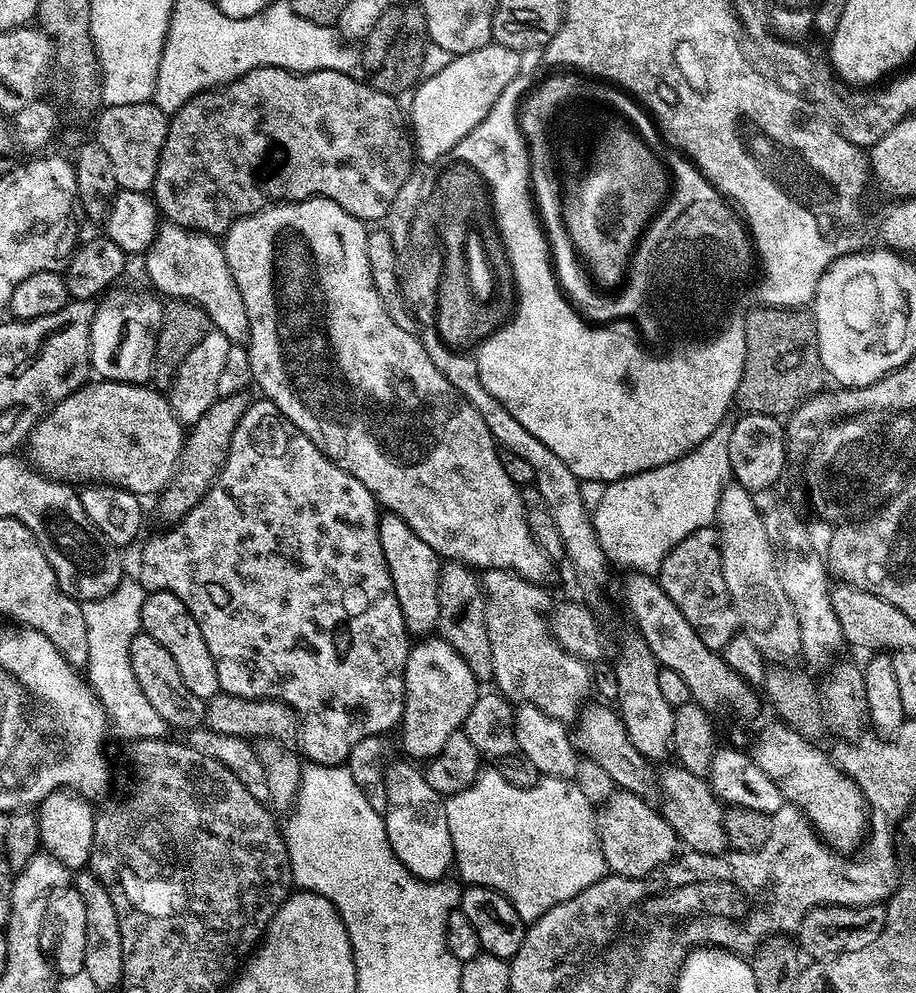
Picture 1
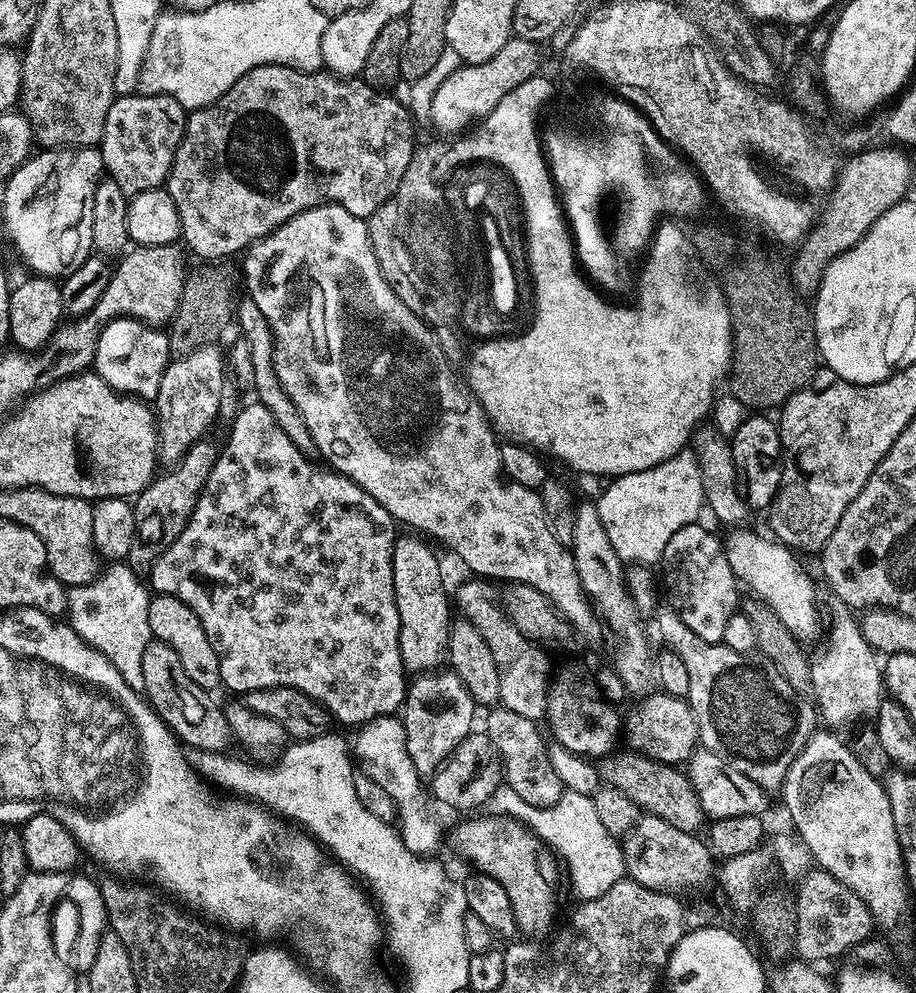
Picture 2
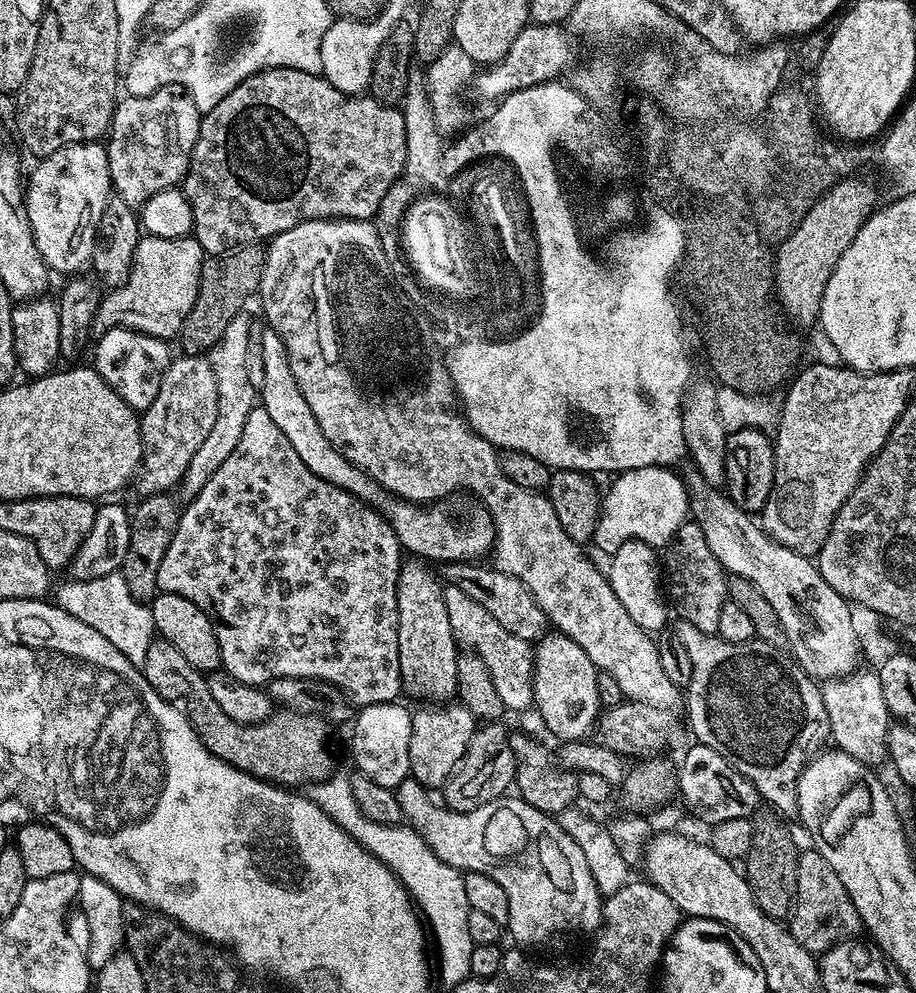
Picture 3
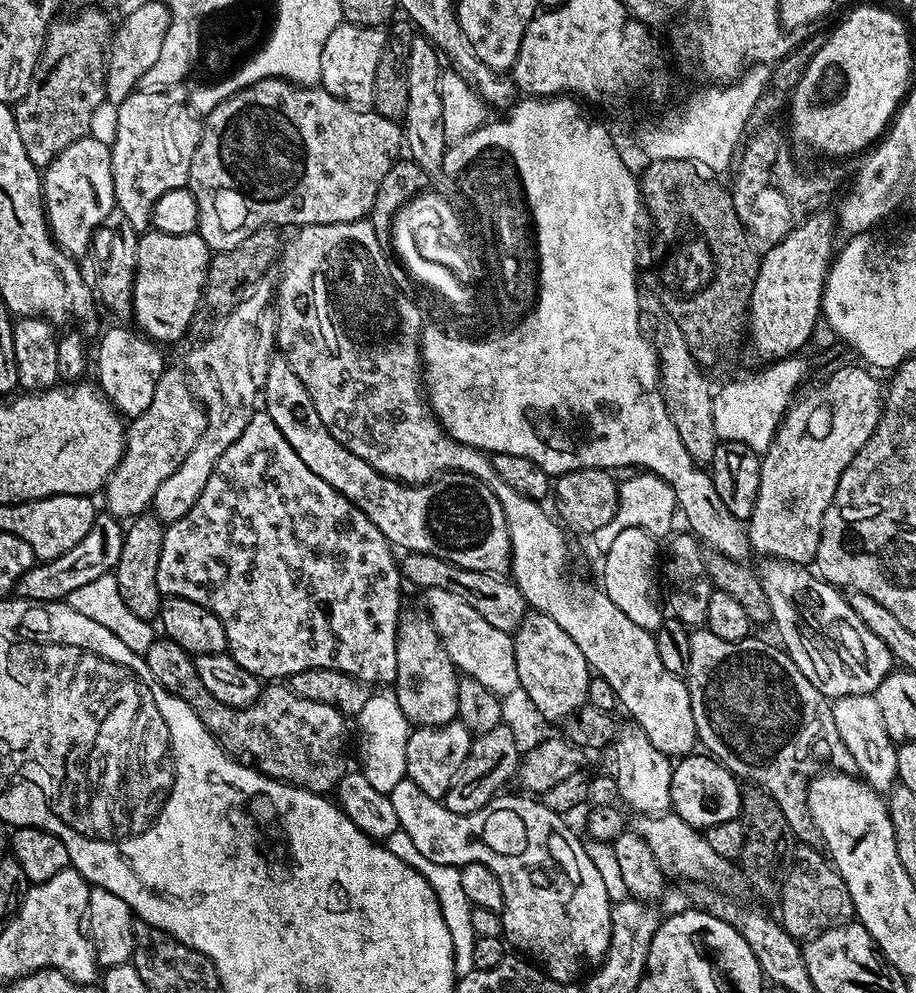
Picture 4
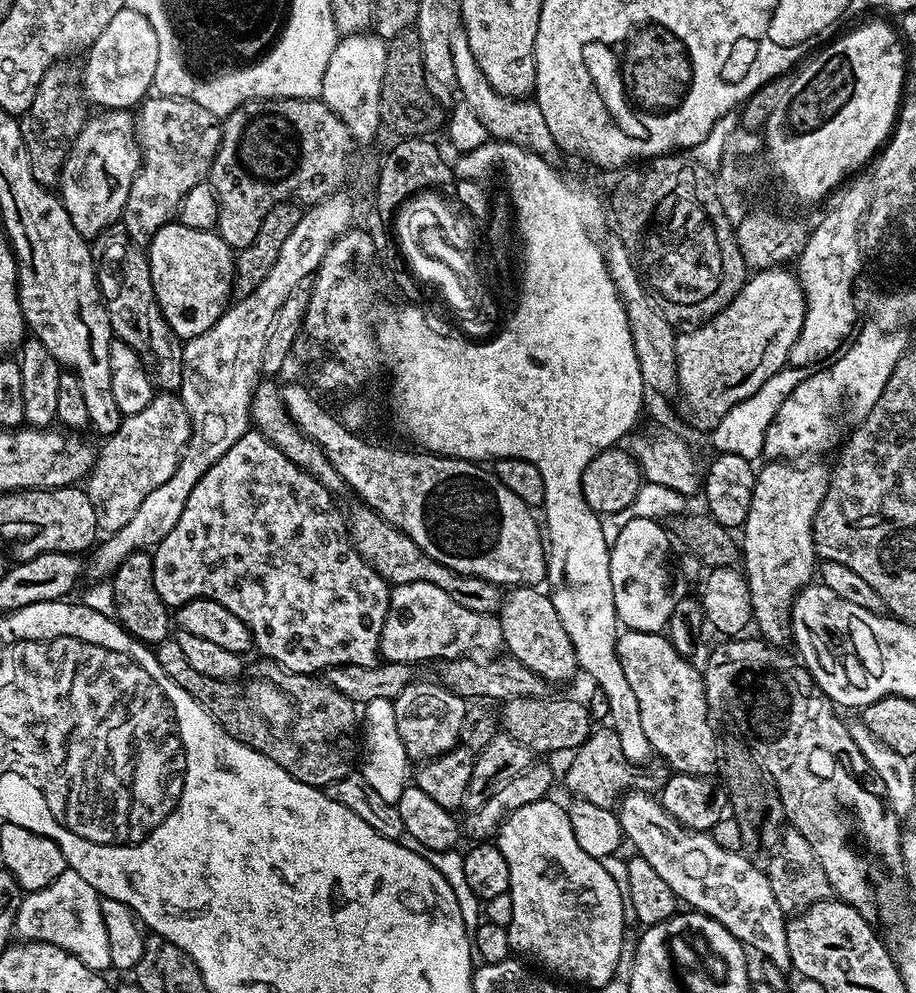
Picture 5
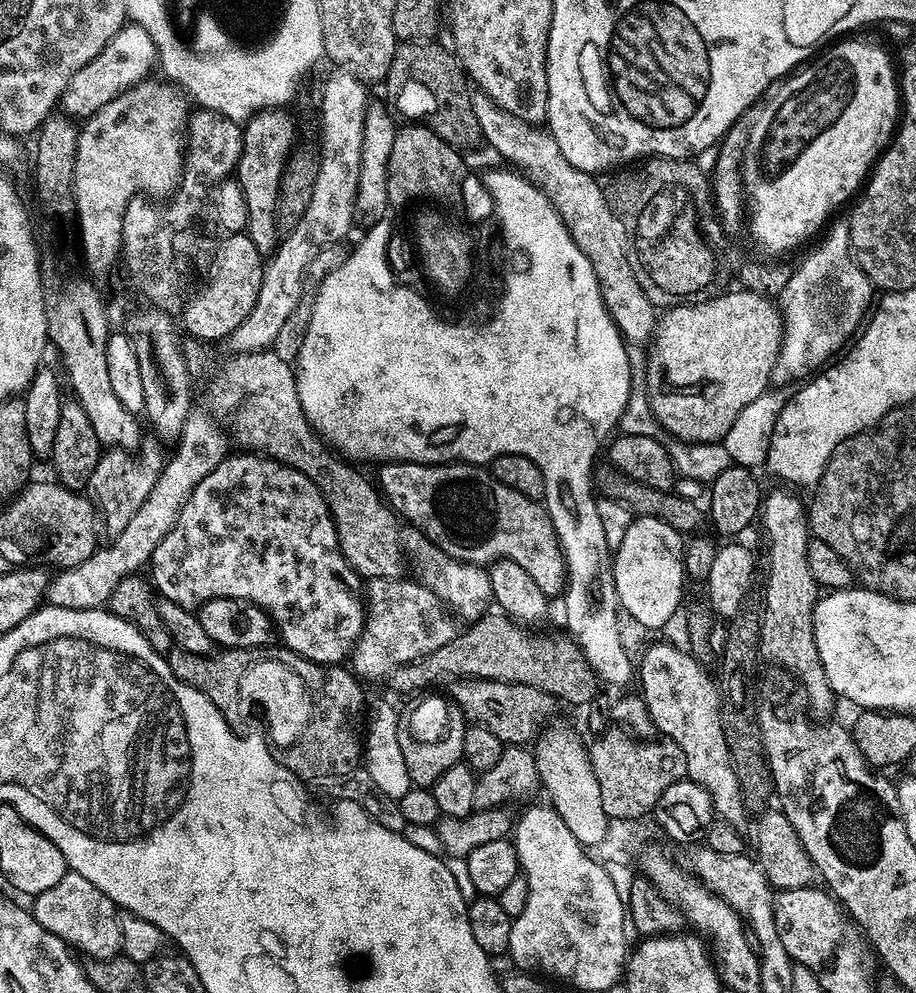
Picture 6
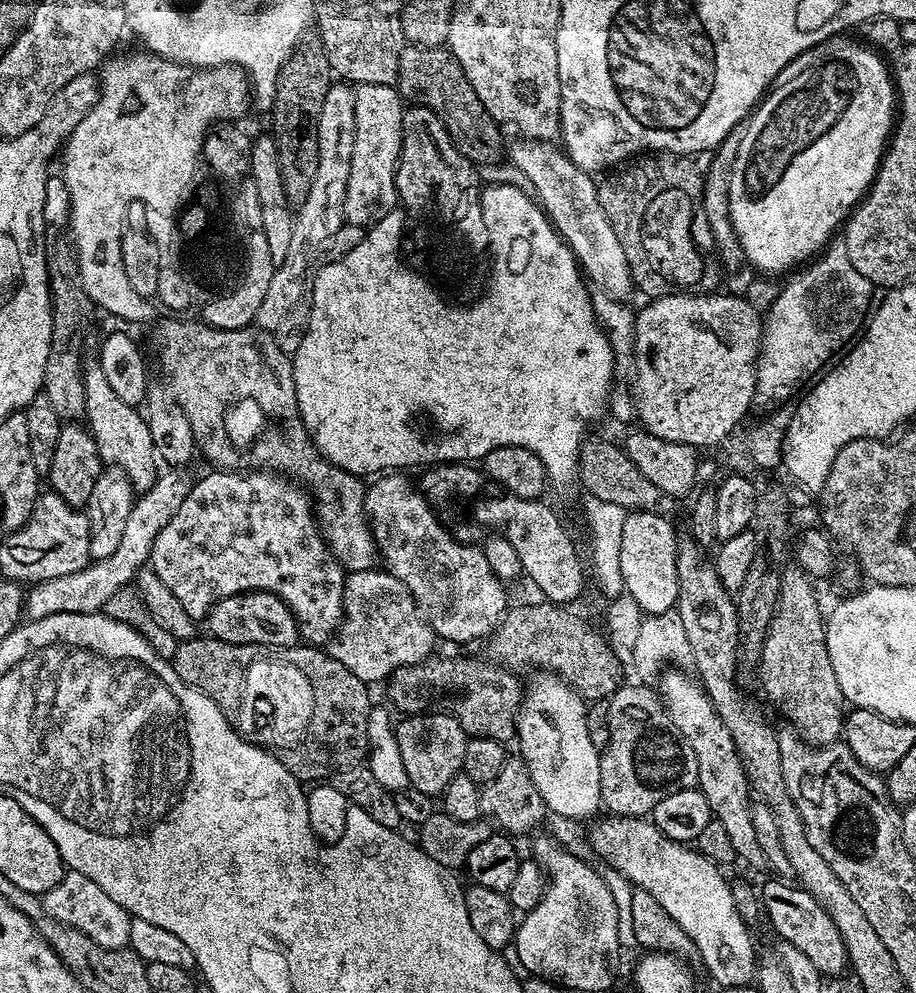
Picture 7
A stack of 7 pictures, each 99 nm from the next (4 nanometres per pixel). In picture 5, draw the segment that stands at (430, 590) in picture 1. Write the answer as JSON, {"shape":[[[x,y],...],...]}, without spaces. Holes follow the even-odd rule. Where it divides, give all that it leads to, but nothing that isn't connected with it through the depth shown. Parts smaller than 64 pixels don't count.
{"shape":[[[429,679],[430,681],[419,680],[408,684],[406,690],[402,690],[394,701],[394,714],[397,715],[399,737],[409,761],[412,762],[433,760],[435,756],[446,754],[452,748],[457,747],[460,744],[462,714],[466,714],[468,709],[465,697],[447,690],[428,692],[432,688],[433,681],[431,679]]]}

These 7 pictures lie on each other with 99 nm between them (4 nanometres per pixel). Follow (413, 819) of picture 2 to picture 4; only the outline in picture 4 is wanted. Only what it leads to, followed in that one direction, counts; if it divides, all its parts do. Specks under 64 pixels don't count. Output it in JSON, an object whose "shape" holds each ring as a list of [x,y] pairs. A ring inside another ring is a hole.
{"shape":[[[373,693],[359,711],[356,723],[360,728],[360,771],[374,790],[385,794],[392,792],[394,786],[406,778],[406,746],[410,739],[408,720],[393,695]]]}

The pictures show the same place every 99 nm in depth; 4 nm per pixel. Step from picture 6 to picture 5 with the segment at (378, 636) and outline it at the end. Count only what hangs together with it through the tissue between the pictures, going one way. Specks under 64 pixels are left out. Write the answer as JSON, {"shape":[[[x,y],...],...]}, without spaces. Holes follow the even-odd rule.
{"shape":[[[410,582],[408,585],[395,585],[388,597],[388,613],[386,622],[382,626],[380,635],[380,654],[389,664],[411,664],[419,666],[423,660],[439,662],[441,660],[458,660],[476,652],[488,652],[484,654],[496,654],[504,648],[504,639],[500,629],[500,621],[495,615],[475,613],[463,606],[458,606],[438,586],[429,582]]]}

